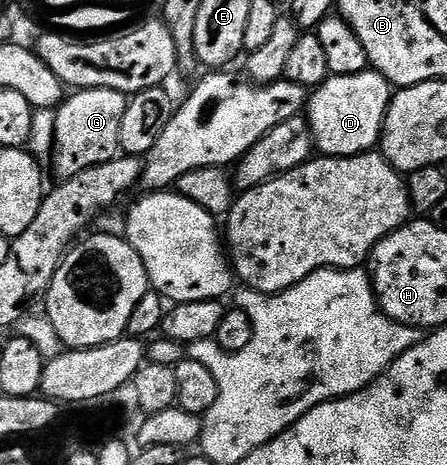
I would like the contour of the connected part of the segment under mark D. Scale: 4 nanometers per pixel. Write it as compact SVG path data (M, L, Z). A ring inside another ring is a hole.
M373 70L347 76L330 75L308 96L308 119L315 149L322 156L358 156L371 151L382 139L391 95L391 84Z

